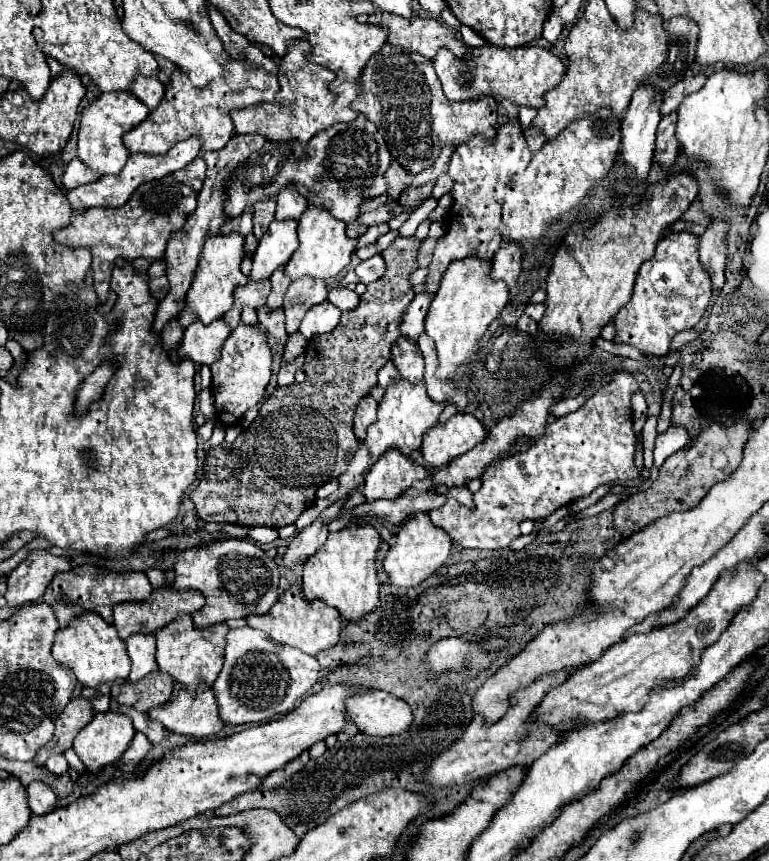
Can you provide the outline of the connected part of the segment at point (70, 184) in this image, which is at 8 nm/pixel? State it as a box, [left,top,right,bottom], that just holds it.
[63,158,99,190]

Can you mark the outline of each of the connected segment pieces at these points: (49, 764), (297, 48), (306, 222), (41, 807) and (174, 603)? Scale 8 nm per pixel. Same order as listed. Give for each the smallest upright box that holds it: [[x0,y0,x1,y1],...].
[[45,754,69,776],[231,40,359,146],[285,204,355,282],[27,780,57,814],[113,588,203,640]]

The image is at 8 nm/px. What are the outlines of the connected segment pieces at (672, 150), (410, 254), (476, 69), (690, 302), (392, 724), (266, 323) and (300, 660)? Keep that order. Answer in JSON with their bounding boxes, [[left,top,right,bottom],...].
[[655,114,679,168],[191,236,421,530],[433,44,565,108],[615,232,711,356],[347,690,413,736],[257,306,289,344],[213,626,319,726]]

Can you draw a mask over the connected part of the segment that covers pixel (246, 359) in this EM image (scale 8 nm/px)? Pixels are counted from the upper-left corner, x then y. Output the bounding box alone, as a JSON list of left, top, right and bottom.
[211,324,271,426]

